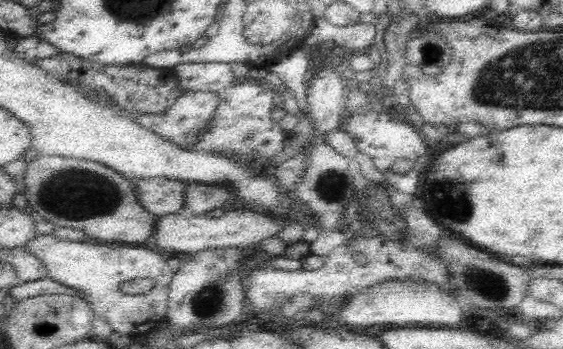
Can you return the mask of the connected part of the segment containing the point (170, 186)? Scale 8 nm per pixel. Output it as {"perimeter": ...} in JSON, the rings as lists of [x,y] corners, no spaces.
{"perimeter":[[[169,178],[139,179],[139,202],[148,212],[158,216],[183,212],[186,183]]]}

